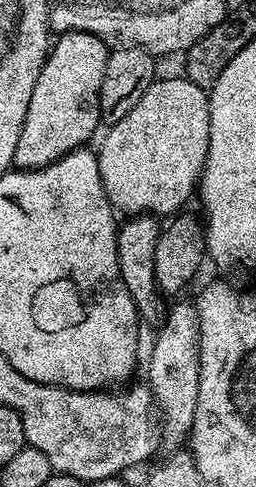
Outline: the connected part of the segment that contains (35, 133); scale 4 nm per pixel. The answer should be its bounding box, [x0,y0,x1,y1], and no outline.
[16,32,108,169]

